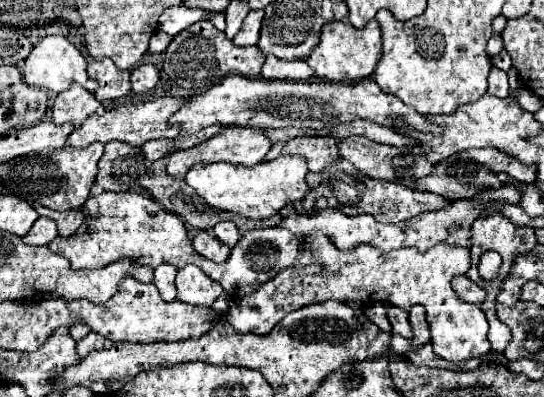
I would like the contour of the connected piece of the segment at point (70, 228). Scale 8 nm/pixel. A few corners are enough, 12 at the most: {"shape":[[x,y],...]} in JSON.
{"shape":[[33,203],[39,215],[57,223],[61,237],[73,235],[83,223],[81,209],[51,211]]}

